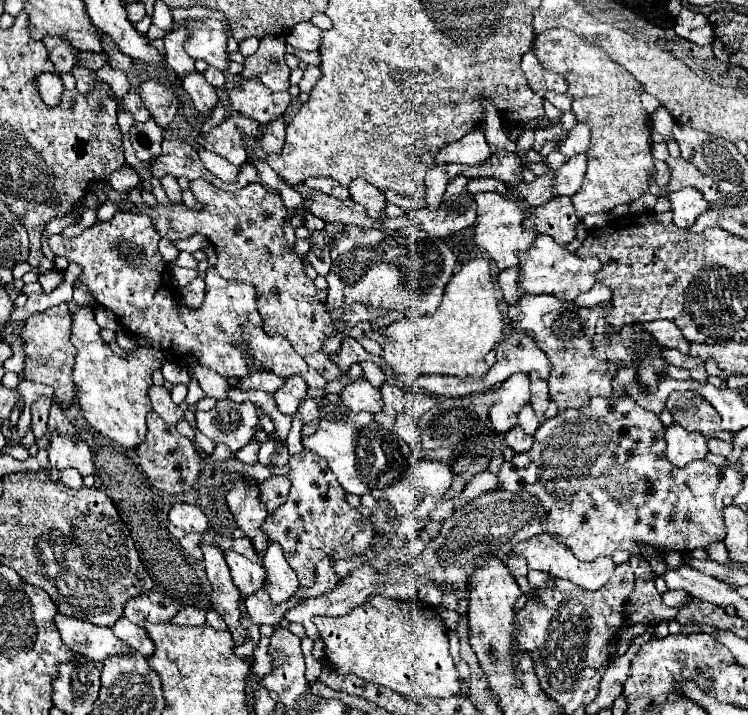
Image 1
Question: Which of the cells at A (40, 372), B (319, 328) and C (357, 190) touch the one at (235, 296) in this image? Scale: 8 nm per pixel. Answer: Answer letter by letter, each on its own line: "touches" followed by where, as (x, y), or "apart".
A: touches (74, 383)
B: touches (262, 323)
C: apart

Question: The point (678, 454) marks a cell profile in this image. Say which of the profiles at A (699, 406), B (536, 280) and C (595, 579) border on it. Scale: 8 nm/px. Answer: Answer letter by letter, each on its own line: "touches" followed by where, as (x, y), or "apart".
A: touches (691, 431)
B: apart
C: apart

